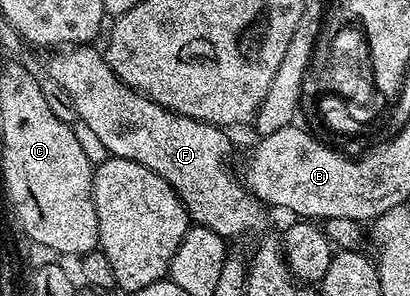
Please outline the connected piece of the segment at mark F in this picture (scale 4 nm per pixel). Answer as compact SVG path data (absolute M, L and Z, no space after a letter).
M92 44L60 48L48 62L47 77L53 78L70 96L77 119L108 149L113 158L134 160L162 176L180 197L195 225L205 226L225 240L248 234L264 222L265 207L232 175L228 153L232 146L223 129L187 118L160 106L153 98L130 89L110 68L103 53Z

